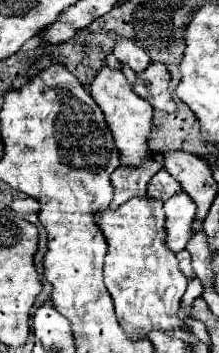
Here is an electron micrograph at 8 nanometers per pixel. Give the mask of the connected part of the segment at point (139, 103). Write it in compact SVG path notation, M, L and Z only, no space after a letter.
M107 65L97 73L95 81L91 83L89 89L91 97L95 99L95 103L101 107L105 121L111 129L113 141L117 145L117 151L121 153L121 165L125 167L139 167L145 159L153 157L153 151L149 149L147 141L151 135L151 119L153 119L153 107L149 103L145 103L141 97L137 97L133 93L133 89L129 87L125 75L121 71L113 71Z

